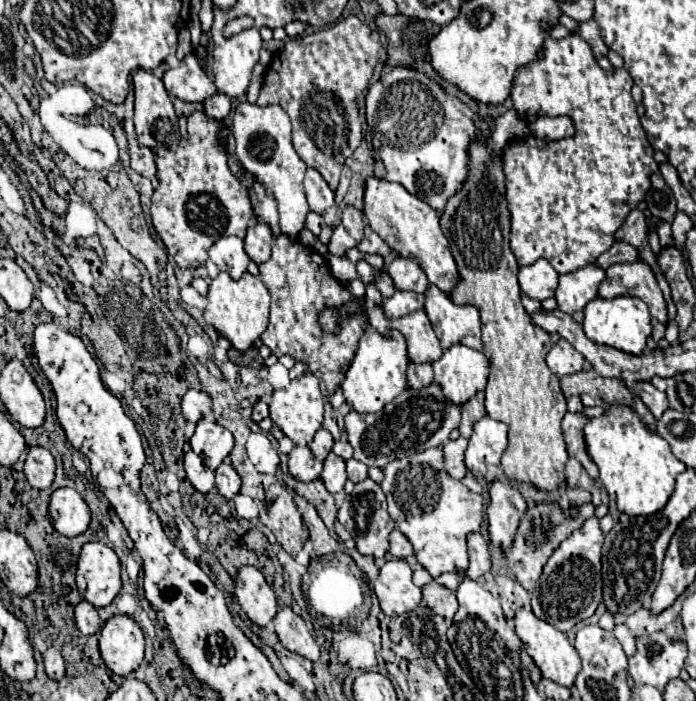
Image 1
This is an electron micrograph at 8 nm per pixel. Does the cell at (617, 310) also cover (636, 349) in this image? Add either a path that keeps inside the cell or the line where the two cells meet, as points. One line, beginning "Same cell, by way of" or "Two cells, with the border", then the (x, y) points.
Same cell, by way of (638, 345)

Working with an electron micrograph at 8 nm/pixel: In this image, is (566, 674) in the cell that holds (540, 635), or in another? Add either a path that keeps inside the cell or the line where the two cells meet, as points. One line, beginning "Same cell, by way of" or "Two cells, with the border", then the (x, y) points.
Same cell, by way of (554, 655)

